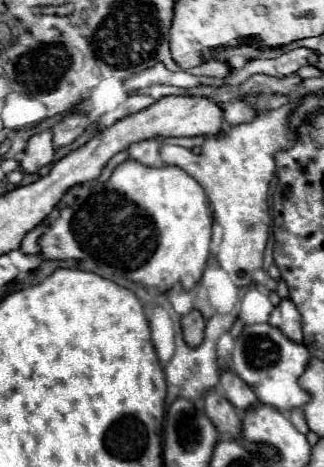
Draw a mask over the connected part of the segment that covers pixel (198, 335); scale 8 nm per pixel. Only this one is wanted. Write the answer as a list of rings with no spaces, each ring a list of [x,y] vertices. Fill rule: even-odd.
[[[190,311],[182,317],[182,333],[184,333],[184,341],[188,347],[196,347],[200,345],[202,337],[204,337],[204,319],[200,315],[200,311]]]

